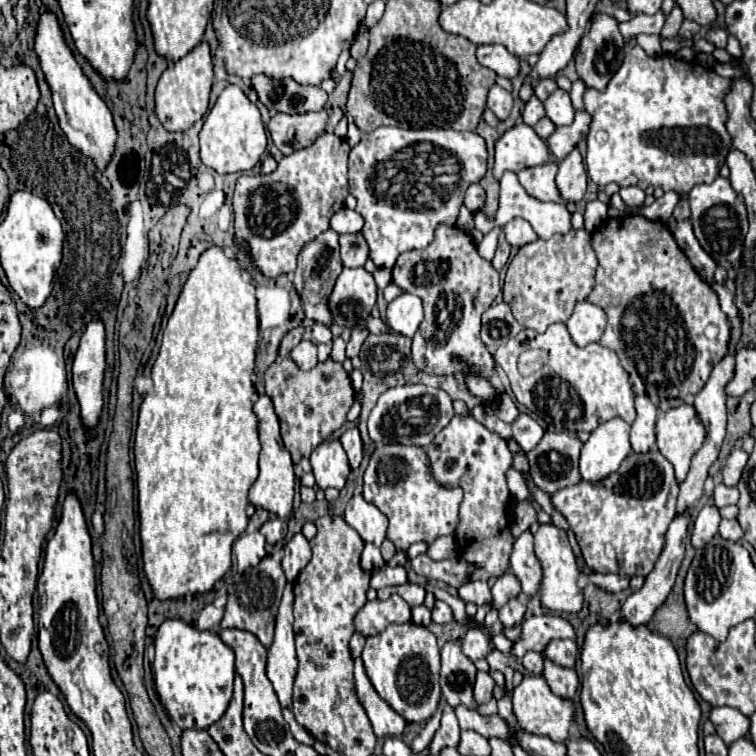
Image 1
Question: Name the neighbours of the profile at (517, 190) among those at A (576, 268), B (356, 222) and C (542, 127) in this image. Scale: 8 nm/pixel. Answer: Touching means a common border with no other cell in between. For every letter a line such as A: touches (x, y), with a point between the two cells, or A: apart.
A: touches (555, 234)
B: apart
C: apart

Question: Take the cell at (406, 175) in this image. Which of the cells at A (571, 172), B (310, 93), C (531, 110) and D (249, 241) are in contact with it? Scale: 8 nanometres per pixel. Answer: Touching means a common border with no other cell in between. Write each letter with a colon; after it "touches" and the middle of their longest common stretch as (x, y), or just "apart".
A: apart
B: apart
C: apart
D: touches (348, 170)

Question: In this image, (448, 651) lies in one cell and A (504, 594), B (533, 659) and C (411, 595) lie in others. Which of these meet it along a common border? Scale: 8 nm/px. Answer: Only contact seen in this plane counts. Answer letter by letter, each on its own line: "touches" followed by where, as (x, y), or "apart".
A: apart
B: apart
C: apart

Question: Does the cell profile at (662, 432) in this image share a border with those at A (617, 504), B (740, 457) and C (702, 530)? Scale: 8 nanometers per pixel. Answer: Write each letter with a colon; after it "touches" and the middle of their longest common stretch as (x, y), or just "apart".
A: touches (669, 462)
B: apart
C: apart

